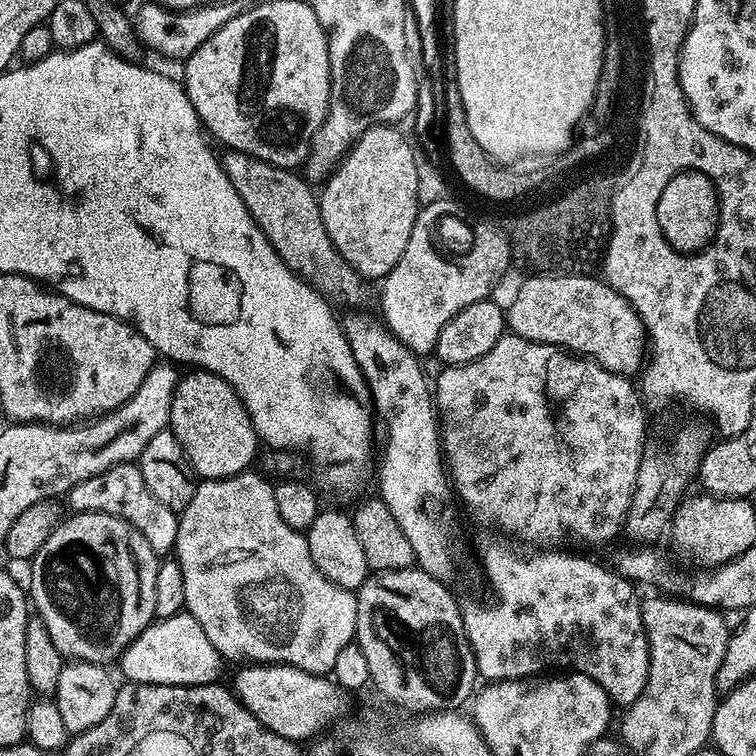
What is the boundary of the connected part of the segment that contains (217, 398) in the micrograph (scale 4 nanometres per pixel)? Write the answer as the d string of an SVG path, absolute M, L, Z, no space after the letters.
M188 370L181 375L170 402L168 428L178 438L192 471L206 480L247 472L258 456L258 437L246 406L242 406L236 391L213 372Z

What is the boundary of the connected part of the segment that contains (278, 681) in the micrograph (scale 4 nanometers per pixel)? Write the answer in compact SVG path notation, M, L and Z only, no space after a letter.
M245 663L236 676L236 697L274 734L297 742L308 742L325 731L341 715L344 700L341 689L327 675L298 670L289 664Z

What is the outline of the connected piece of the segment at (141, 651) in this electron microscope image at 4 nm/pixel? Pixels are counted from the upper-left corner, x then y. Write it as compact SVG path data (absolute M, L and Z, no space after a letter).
M179 612L170 618L153 620L126 646L118 661L119 675L134 684L173 684L174 686L198 686L215 684L221 679L222 657L214 642L206 638L206 630L198 626L198 618L187 612Z

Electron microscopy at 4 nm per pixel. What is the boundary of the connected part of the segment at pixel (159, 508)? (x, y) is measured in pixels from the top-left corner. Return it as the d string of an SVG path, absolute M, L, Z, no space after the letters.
M139 463L115 464L110 466L110 470L102 470L100 474L78 482L66 494L67 500L73 513L101 512L130 522L130 526L134 526L134 530L138 530L138 534L150 542L150 550L154 550L157 557L167 557L175 549L179 515L170 510L170 506L162 506L162 502L150 494L150 486L146 486L146 478L142 478Z

